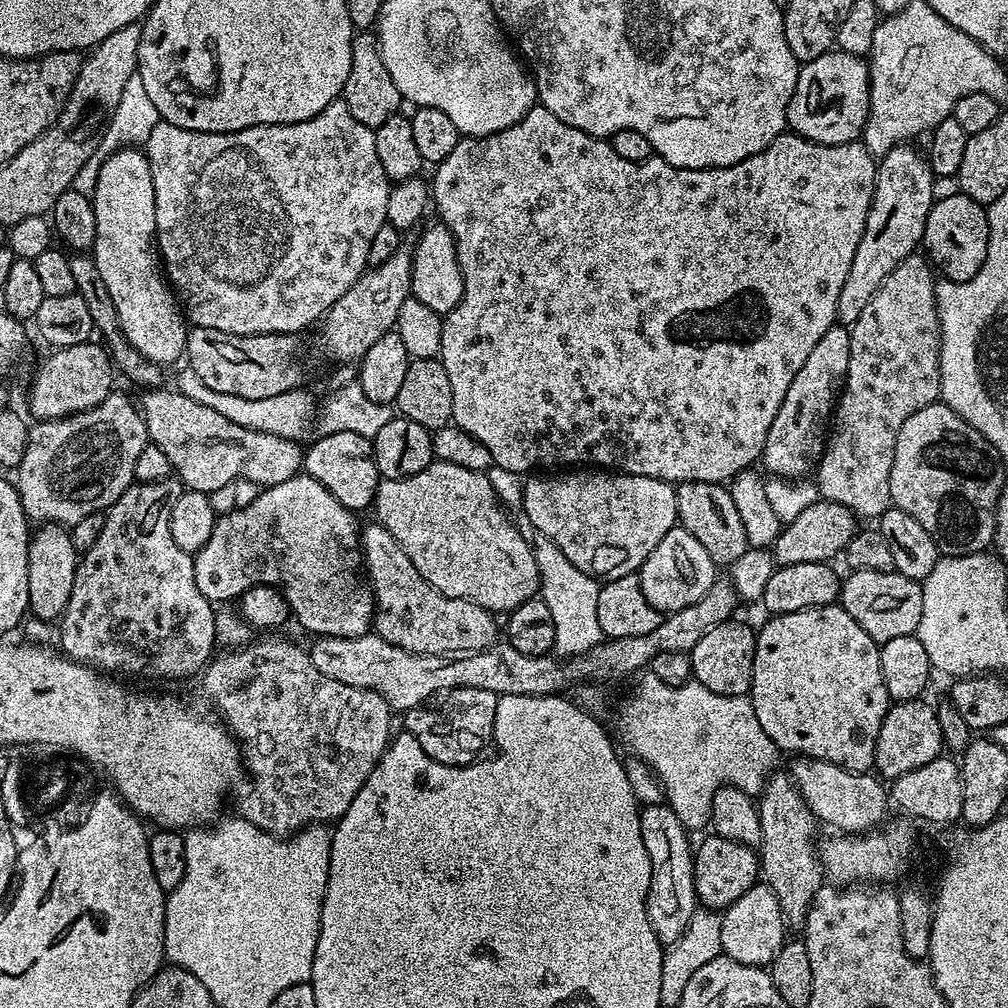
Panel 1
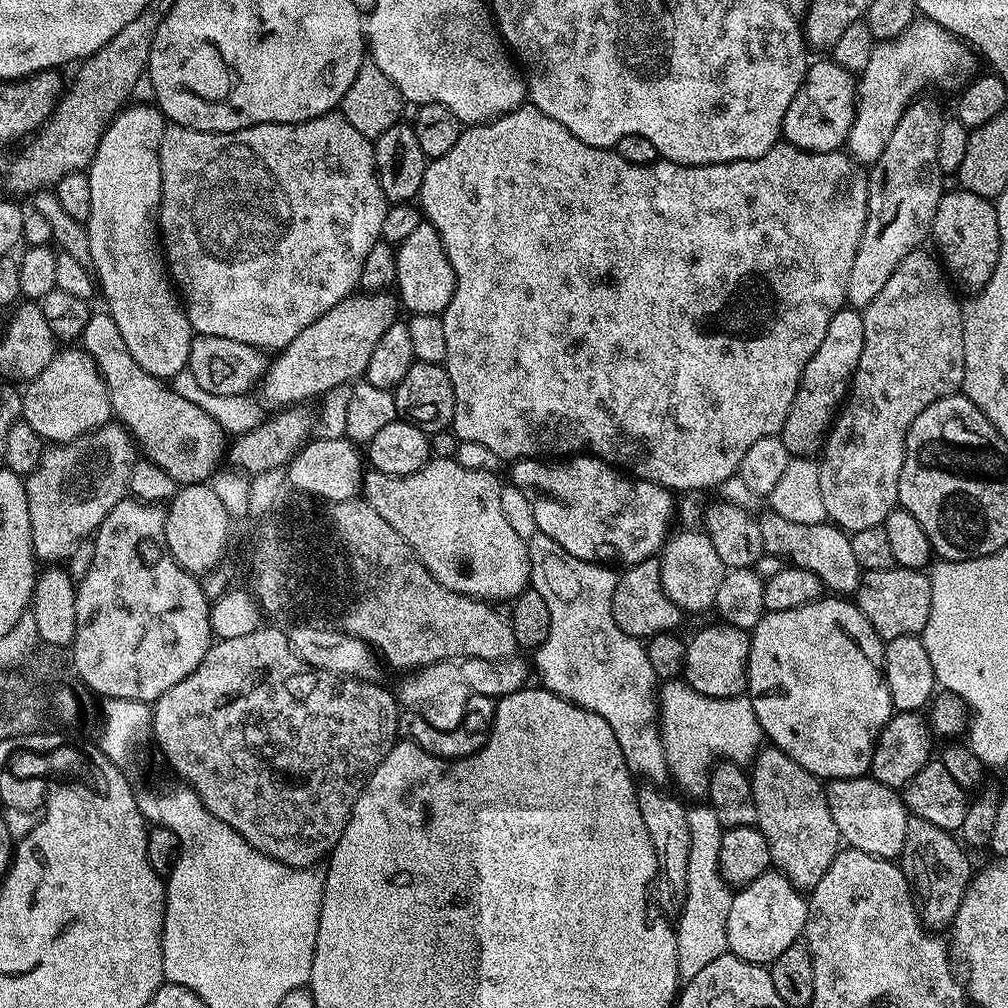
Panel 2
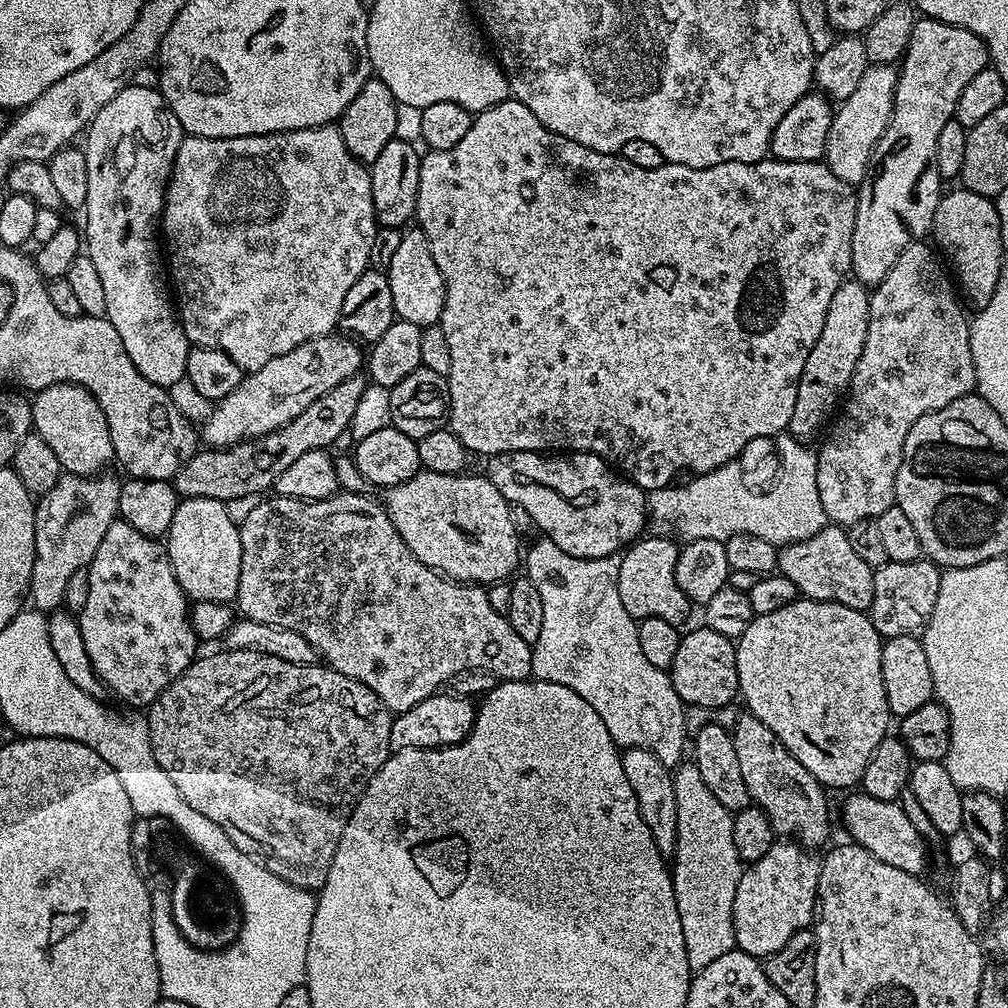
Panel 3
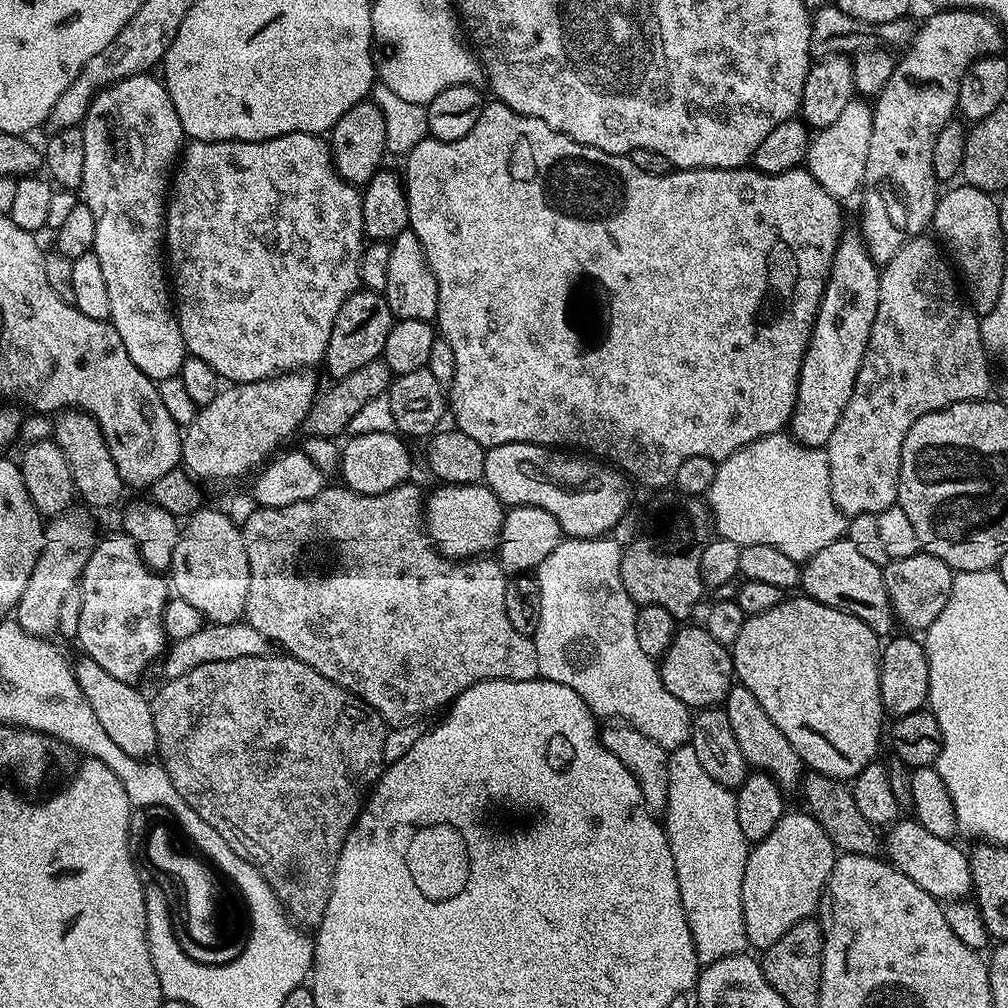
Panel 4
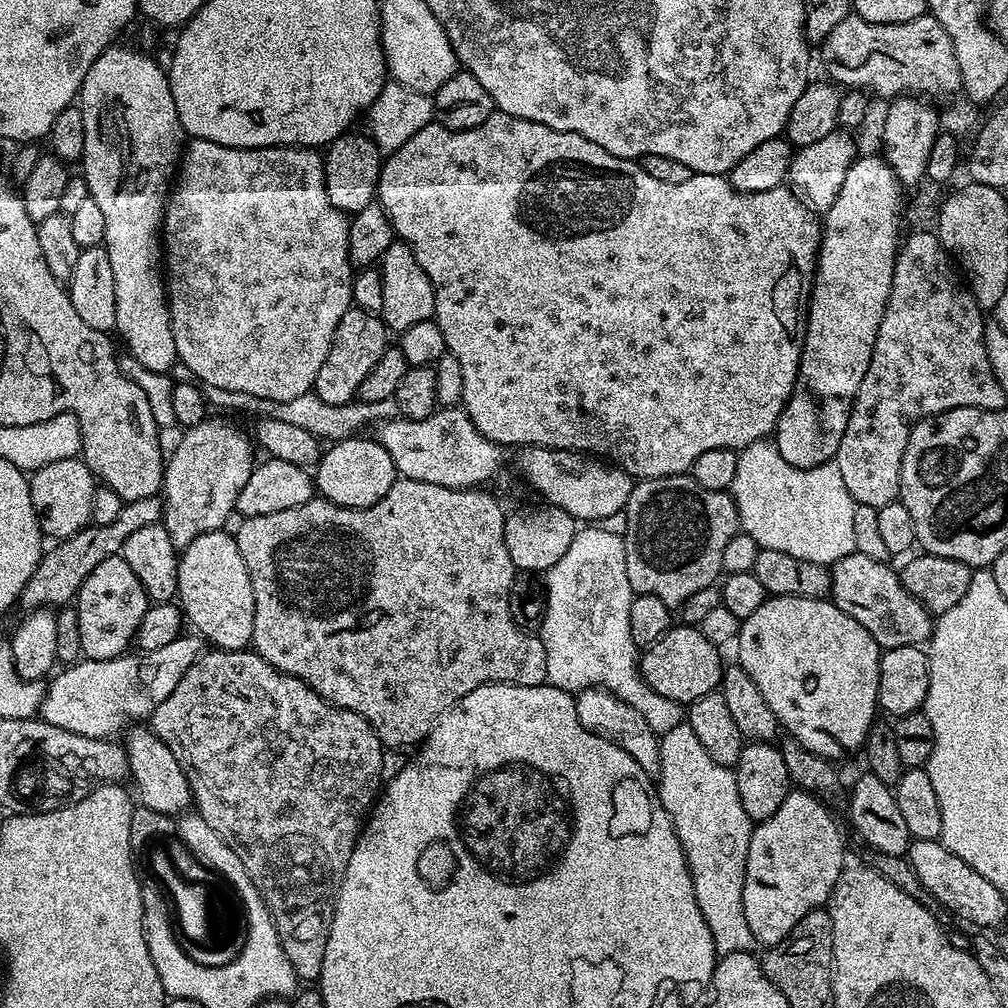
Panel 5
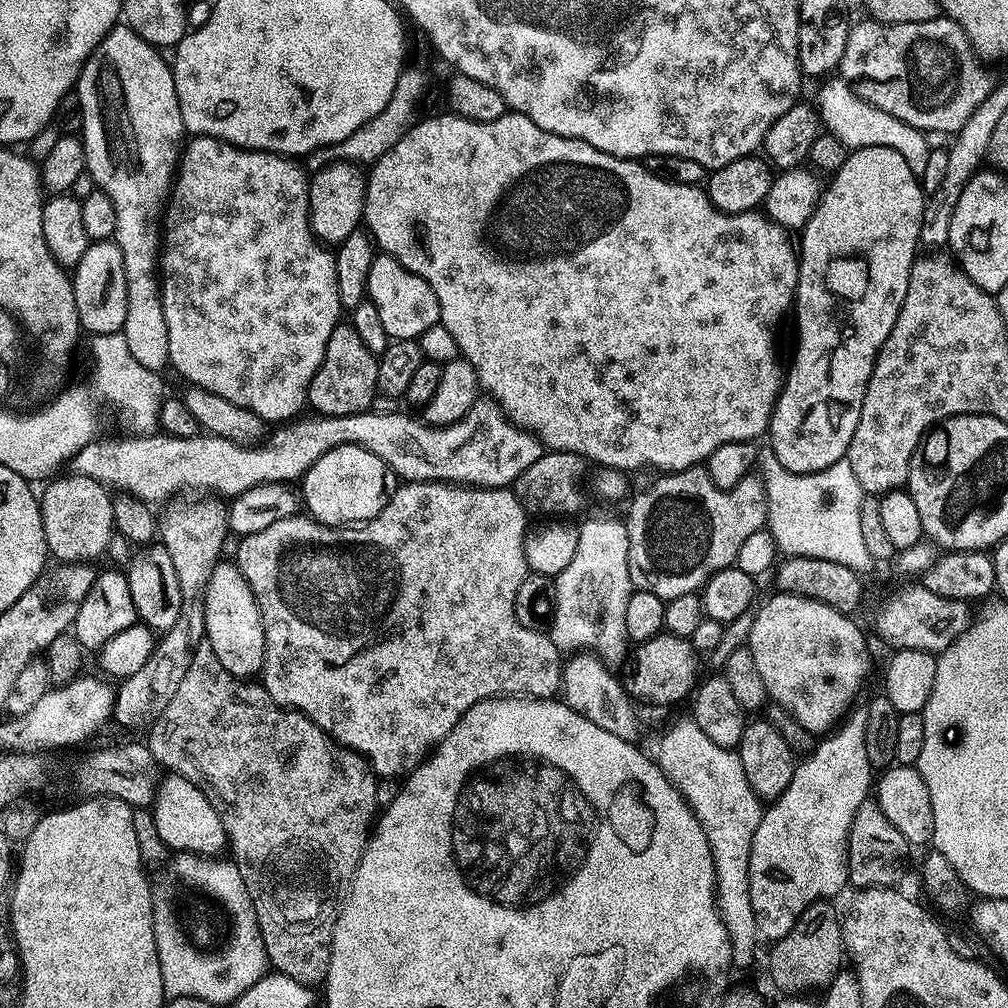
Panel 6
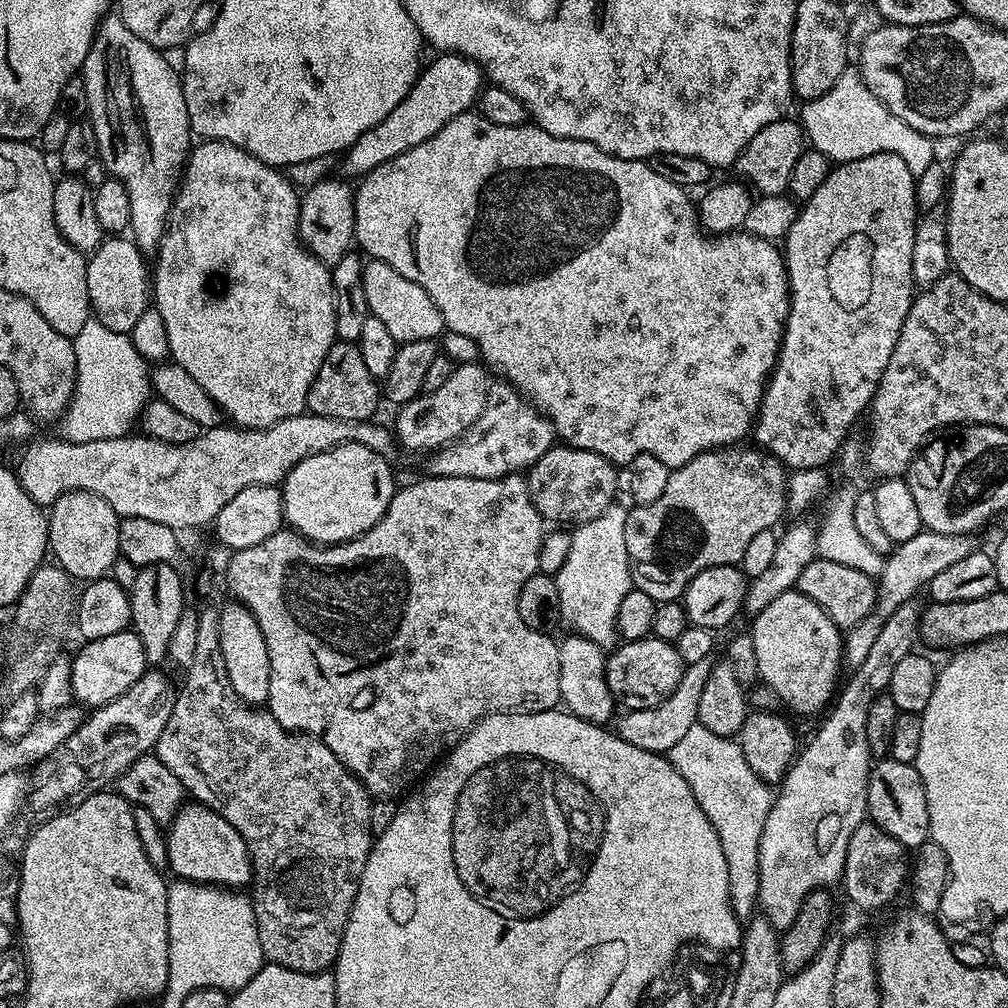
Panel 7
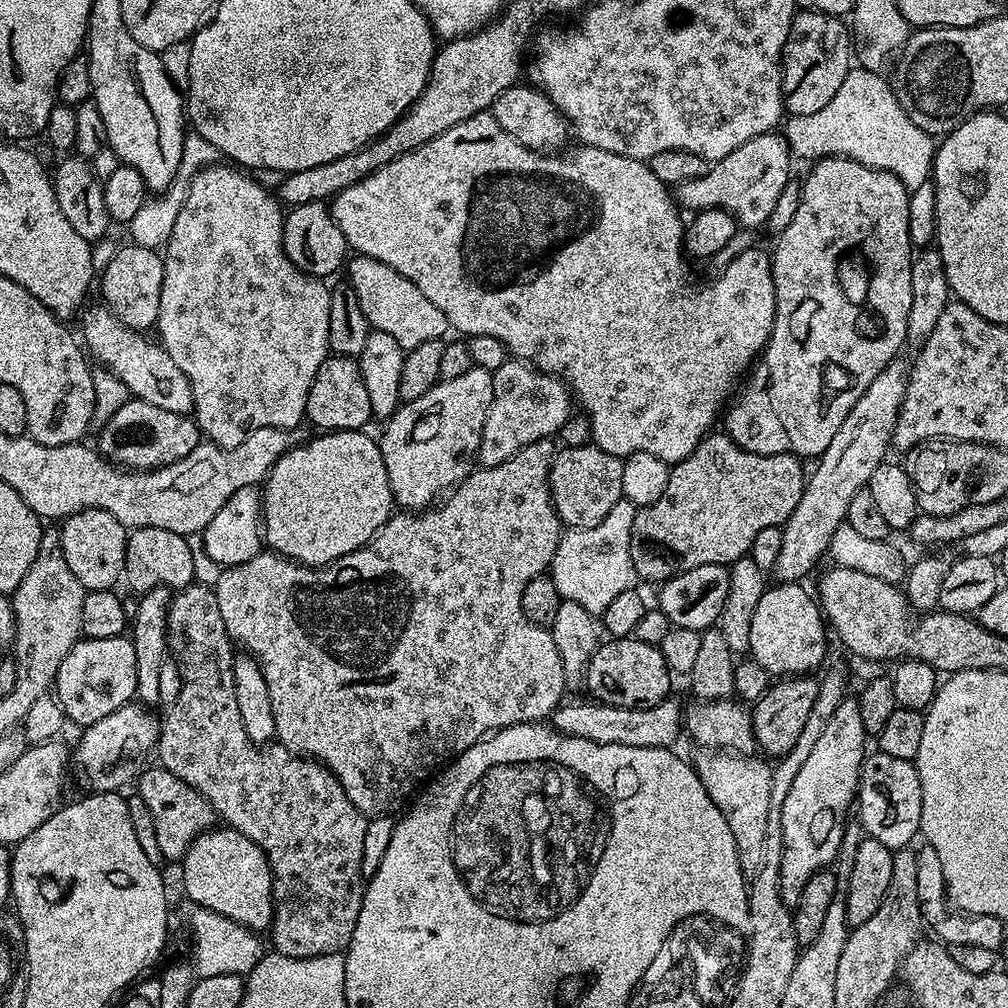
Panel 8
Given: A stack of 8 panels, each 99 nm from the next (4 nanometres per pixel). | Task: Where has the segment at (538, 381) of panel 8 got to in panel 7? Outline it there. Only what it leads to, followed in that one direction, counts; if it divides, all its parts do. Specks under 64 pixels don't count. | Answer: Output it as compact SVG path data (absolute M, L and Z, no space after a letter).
M507 382L489 383L486 394L486 406L482 414L478 414L475 422L466 431L453 440L452 443L444 445L431 457L427 471L433 476L461 476L462 478L486 478L497 480L503 476L523 473L532 467L546 450L554 447L557 434L552 429L552 421L539 412L535 406L529 404L511 384Z

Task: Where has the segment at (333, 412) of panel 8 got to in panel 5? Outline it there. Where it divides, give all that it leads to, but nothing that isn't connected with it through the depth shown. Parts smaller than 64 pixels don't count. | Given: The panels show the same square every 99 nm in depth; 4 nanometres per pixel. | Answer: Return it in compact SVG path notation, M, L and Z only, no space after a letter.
M353 306L346 314L342 314L342 322L338 322L338 330L332 339L330 354L326 354L322 370L318 370L314 389L317 398L330 406L353 403L362 382L382 358L384 349L389 347L388 336L390 337L389 329L385 328L383 319L377 313Z

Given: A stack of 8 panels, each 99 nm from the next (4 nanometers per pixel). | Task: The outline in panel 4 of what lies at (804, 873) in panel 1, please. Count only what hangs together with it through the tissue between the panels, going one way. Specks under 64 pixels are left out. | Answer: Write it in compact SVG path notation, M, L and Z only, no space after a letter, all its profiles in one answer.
M739 682L733 683L722 705L726 718L730 718L730 726L734 729L734 739L738 741L738 747L742 750L742 758L746 758L749 769L763 770L775 778L781 789L794 789L801 783L806 772L806 765L801 760L798 750L790 746L790 738L770 722L770 714L762 710L758 698L746 690L746 686Z

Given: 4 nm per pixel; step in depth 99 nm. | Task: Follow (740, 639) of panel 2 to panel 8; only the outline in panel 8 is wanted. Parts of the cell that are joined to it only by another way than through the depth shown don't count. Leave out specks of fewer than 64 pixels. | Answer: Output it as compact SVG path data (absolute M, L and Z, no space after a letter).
M612 638L609 644L601 643L592 655L586 673L586 688L593 692L595 699L602 704L611 704L613 708L649 708L669 699L672 688L673 673L670 671L666 658L660 653L657 645L648 645L635 638Z

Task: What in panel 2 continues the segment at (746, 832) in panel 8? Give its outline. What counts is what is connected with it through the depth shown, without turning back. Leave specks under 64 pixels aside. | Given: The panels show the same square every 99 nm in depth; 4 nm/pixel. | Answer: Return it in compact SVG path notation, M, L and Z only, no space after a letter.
M711 806L688 808L690 822L690 858L686 862L686 902L674 924L678 950L678 974L687 982L728 952L726 918L730 918L733 889L722 878L718 846L722 846L722 826Z

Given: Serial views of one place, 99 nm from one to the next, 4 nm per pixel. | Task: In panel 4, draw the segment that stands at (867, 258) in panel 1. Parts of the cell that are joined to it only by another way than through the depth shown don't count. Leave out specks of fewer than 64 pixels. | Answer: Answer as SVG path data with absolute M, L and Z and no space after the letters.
M946 8L943 10L933 11L933 16L928 16L924 20L924 25L915 29L911 44L907 45L904 57L895 61L895 68L890 74L889 81L886 82L885 88L881 90L880 94L875 97L872 104L872 129L870 130L870 151L866 153L866 174L864 175L864 182L862 185L862 197L864 201L860 204L860 225L858 231L864 237L864 244L868 248L870 258L877 266L883 266L890 262L890 258L894 258L894 254L898 254L898 250L902 250L902 246L907 240L912 239L913 236L921 235L931 225L932 215L936 209L936 201L938 199L938 181L934 174L934 141L938 138L938 133L942 130L942 126L946 126L948 120L953 119L954 113L957 111L956 103L958 102L958 90L960 83L964 77L964 72L981 56L999 56L1005 50L1004 40L1006 40L1006 33L1001 30L995 18L988 15L983 10L974 8Z

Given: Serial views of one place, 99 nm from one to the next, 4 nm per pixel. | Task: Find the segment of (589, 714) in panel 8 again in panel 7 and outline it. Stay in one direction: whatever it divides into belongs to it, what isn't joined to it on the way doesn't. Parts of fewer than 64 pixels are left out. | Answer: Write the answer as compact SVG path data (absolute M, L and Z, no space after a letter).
M707 656L699 662L687 665L682 674L682 682L678 682L674 694L670 694L666 702L653 708L633 708L625 711L623 713L625 716L621 715L615 721L615 724L617 723L614 728L615 735L630 742L630 746L638 746L638 750L667 754L685 736L686 730L697 724L698 701L702 699L702 690L706 687L706 678L710 678L713 663L713 657Z

